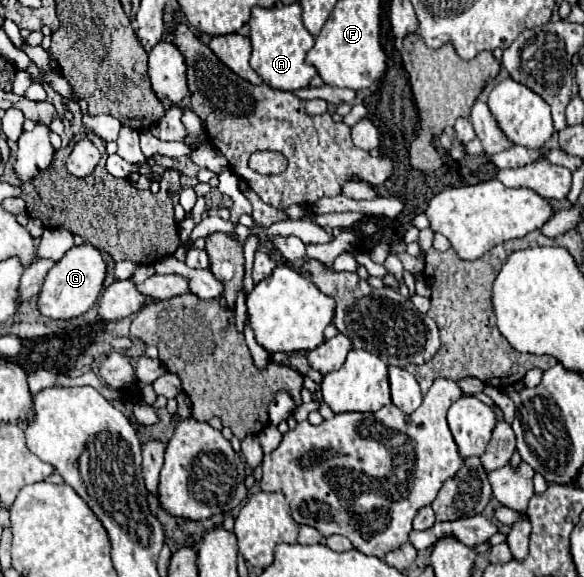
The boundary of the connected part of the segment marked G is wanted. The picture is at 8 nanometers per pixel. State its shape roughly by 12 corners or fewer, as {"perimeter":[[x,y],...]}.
{"perimeter":[[92,244],[72,246],[48,272],[46,318],[88,312],[106,262]]}

